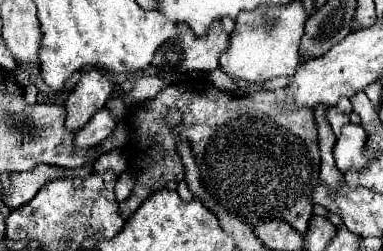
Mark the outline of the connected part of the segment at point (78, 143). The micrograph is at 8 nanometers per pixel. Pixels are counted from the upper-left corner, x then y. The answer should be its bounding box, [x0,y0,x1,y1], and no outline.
[75,108,115,148]

